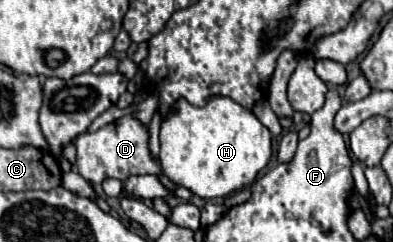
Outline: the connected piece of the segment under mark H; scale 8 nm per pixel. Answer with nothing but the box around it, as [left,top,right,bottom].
[161,97,271,199]

